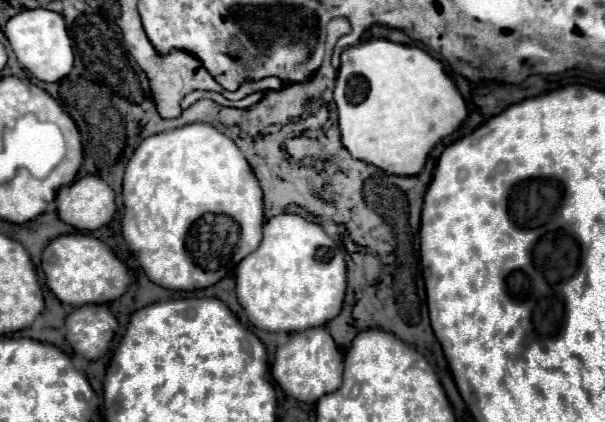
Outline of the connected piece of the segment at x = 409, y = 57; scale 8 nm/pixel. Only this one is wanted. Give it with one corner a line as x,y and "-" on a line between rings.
384,38
360,42
342,52
334,102
338,106
340,134
346,150
354,158
396,176
416,176
424,168
428,152
466,118
466,104
436,58
416,46
394,44

